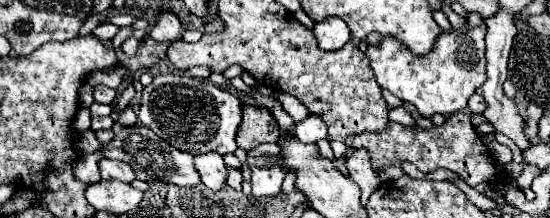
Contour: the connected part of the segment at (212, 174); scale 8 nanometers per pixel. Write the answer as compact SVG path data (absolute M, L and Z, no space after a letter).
M206 153L194 157L196 169L202 177L202 183L212 191L222 191L226 187L228 169L224 165L224 159L218 153Z

